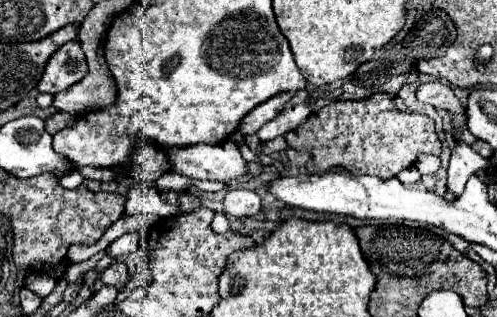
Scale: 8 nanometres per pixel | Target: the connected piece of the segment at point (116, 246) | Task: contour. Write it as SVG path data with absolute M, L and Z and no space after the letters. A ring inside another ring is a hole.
M132 232L132 234L124 234L120 236L118 240L114 240L108 248L106 248L106 254L108 256L128 256L132 254L138 246L140 246L140 232Z

